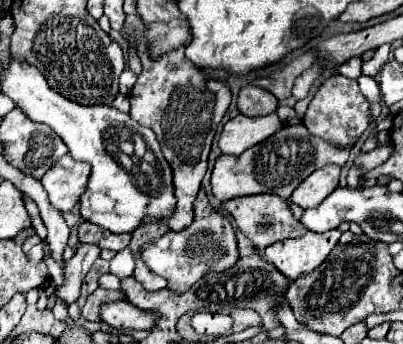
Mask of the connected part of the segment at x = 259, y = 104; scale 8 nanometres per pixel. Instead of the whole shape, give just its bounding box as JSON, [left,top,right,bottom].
[238,87,278,117]

